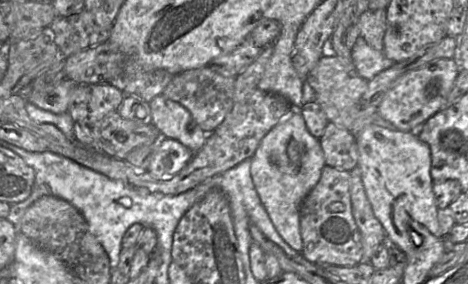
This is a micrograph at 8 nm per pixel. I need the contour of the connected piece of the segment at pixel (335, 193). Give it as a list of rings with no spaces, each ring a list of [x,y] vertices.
[[[326,165],[318,183],[304,198],[300,207],[301,256],[317,265],[354,266],[363,260],[361,234],[352,214],[350,197],[350,171]]]

